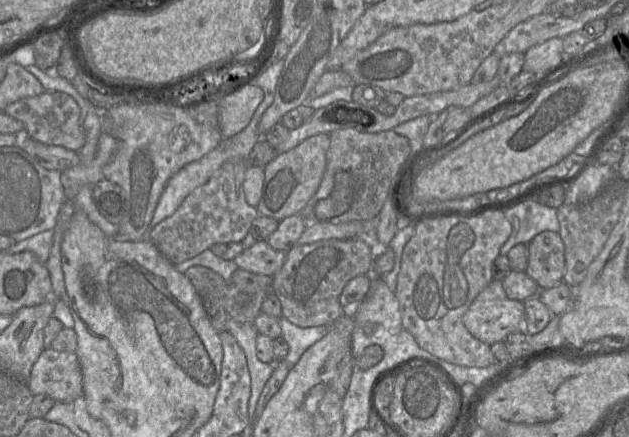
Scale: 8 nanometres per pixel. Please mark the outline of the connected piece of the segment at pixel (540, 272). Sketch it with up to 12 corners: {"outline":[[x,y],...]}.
{"outline":[[557,232],[528,243],[526,274],[541,290],[561,282],[565,246]]}

